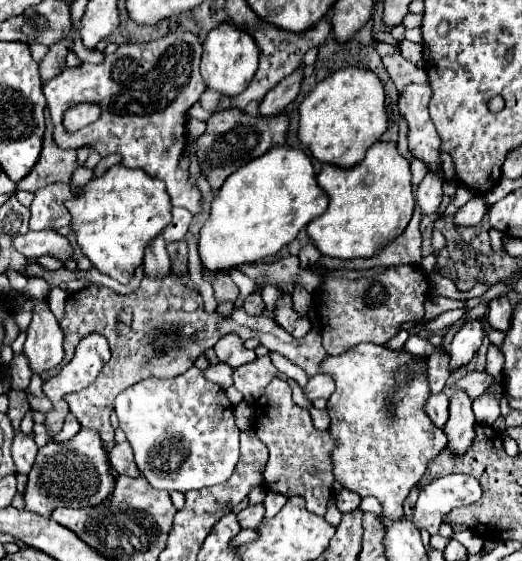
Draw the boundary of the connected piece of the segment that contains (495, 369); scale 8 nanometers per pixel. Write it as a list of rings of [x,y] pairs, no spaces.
[[[490,343],[490,347],[488,347],[488,359],[486,359],[486,371],[488,371],[488,375],[494,377],[494,381],[492,381],[492,385],[484,393],[492,391],[494,385],[502,379],[502,367],[504,367],[504,357],[502,357],[500,349]]]

